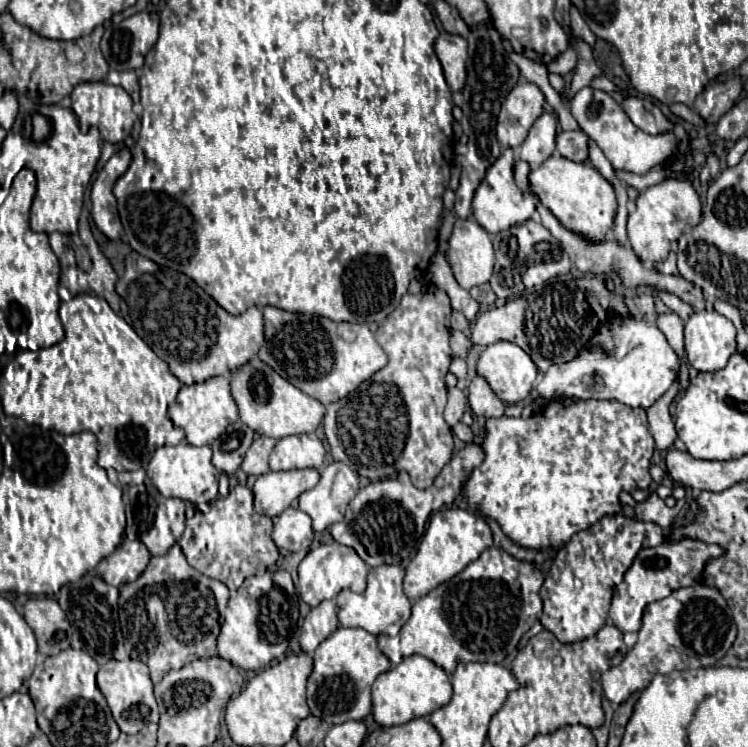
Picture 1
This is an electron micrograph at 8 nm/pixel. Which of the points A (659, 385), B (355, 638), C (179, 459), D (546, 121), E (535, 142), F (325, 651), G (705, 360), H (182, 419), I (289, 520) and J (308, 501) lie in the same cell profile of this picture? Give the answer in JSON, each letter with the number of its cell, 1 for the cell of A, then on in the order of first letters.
{"A":1,"B":2,"C":3,"D":4,"E":4,"F":2,"G":5,"H":6,"I":7,"J":8}

